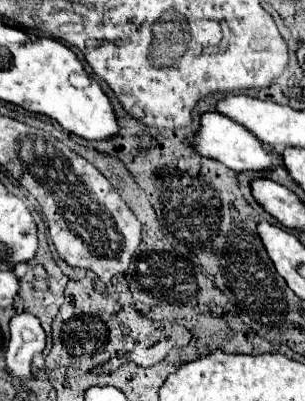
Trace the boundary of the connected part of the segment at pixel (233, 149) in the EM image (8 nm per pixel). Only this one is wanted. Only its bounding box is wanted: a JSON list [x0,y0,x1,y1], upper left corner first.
[191,113,285,173]

